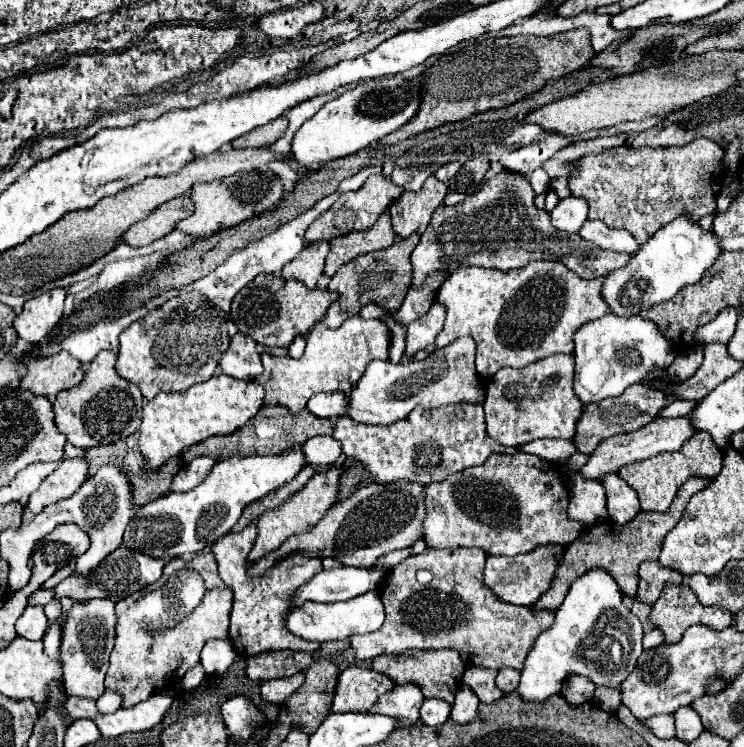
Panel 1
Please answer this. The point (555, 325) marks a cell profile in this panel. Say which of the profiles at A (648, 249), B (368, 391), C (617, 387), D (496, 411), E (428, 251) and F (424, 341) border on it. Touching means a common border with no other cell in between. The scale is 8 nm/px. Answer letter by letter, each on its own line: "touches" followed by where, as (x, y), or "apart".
A: touches (602, 296)
B: touches (474, 352)
C: touches (581, 326)
D: touches (528, 364)
E: touches (525, 266)
F: touches (443, 323)

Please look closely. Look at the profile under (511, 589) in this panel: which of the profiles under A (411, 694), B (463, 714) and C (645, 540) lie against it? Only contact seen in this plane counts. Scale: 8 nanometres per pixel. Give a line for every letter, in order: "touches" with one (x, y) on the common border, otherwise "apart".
A: apart
B: apart
C: touches (551, 579)

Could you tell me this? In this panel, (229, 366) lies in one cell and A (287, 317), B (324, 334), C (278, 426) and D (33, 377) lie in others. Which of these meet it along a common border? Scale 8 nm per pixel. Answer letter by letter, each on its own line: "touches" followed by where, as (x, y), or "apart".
A: touches (249, 336)
B: touches (262, 367)
C: apart
D: apart

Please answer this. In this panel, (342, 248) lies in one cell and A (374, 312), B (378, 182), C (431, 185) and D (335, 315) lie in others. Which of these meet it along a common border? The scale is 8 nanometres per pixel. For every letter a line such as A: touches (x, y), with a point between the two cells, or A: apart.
A: apart
B: touches (360, 230)
C: touches (391, 223)
D: touches (364, 254)

